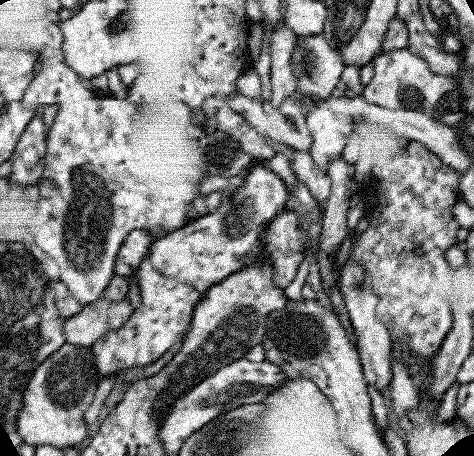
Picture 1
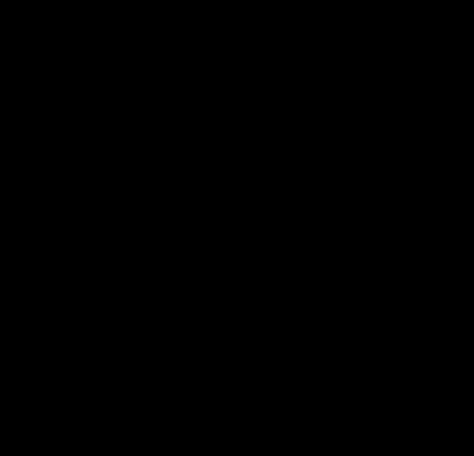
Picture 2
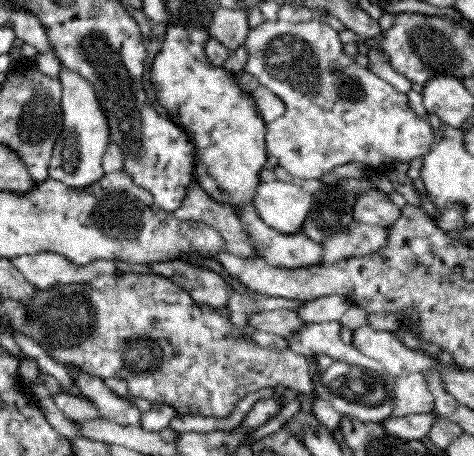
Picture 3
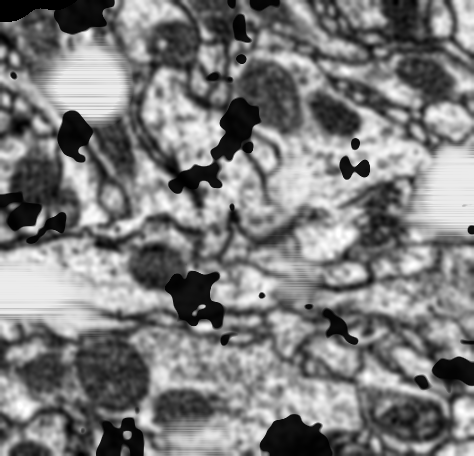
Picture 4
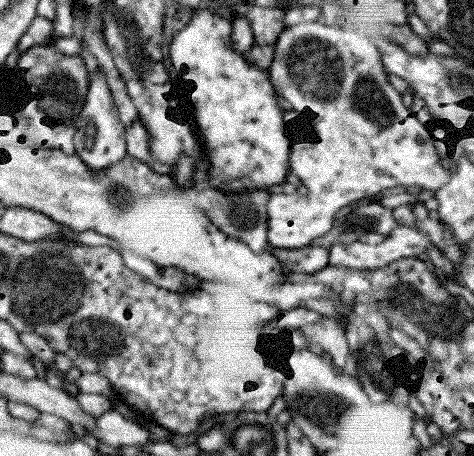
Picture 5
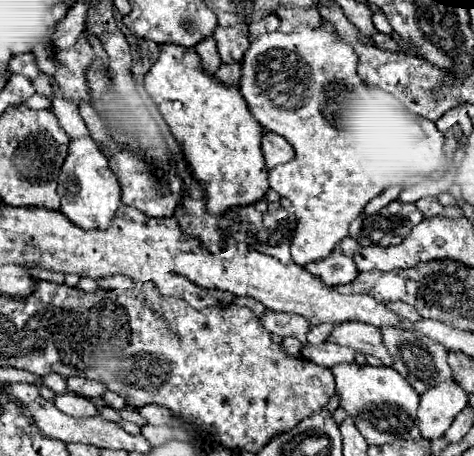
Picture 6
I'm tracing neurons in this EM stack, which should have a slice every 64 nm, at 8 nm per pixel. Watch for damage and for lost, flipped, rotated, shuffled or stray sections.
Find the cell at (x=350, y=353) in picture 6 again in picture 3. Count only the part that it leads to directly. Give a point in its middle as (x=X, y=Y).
(x=285, y=323)

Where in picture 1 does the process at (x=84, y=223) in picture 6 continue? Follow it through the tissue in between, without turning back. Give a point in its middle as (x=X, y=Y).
(x=245, y=381)

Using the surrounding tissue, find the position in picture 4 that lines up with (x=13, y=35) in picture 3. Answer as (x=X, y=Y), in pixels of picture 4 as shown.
(x=3, y=91)

